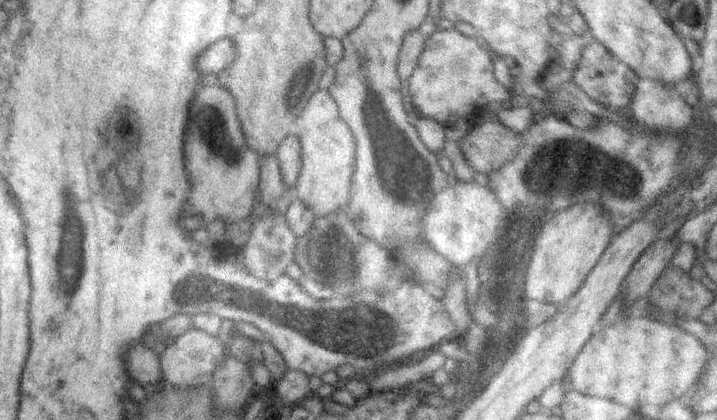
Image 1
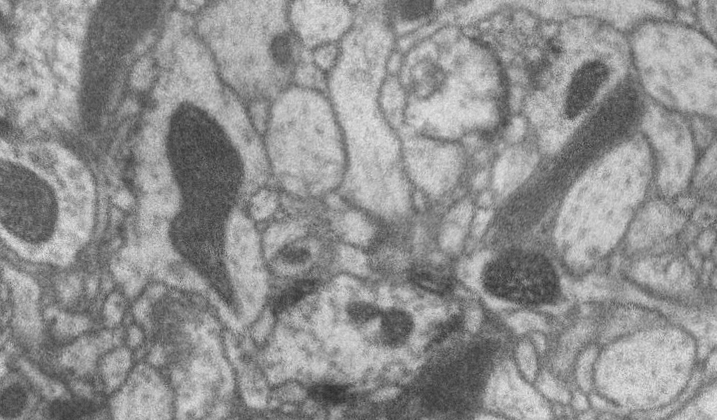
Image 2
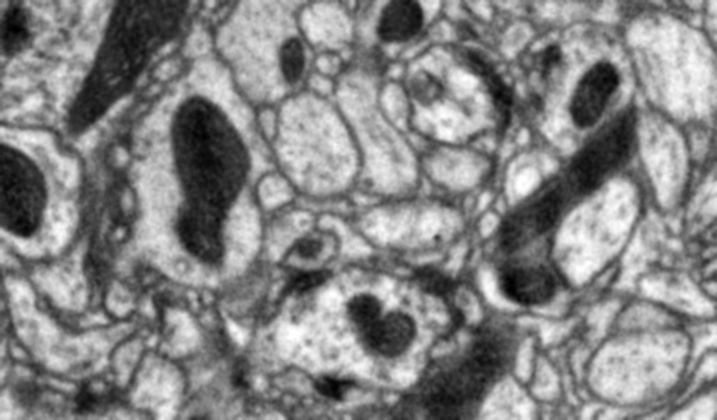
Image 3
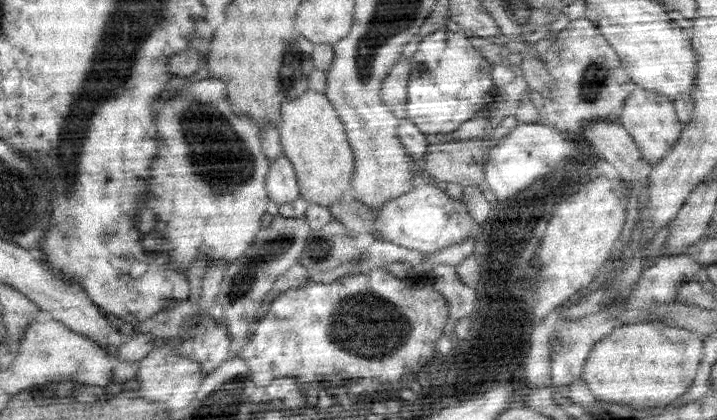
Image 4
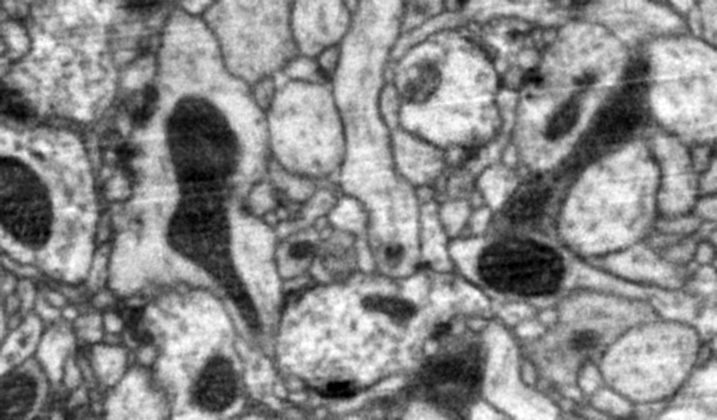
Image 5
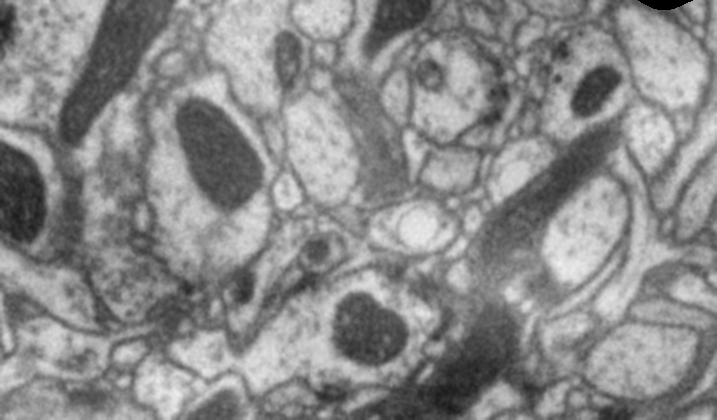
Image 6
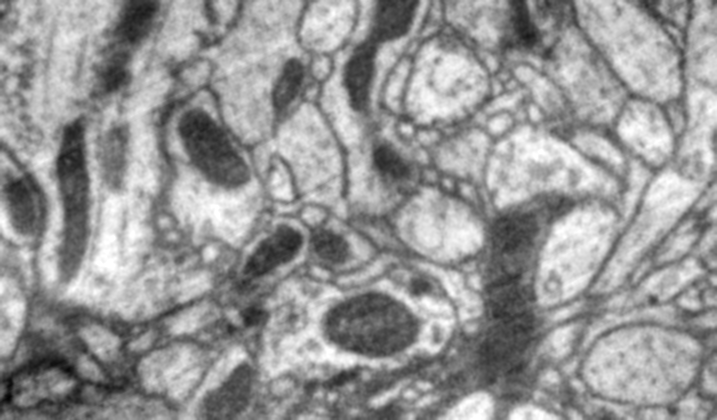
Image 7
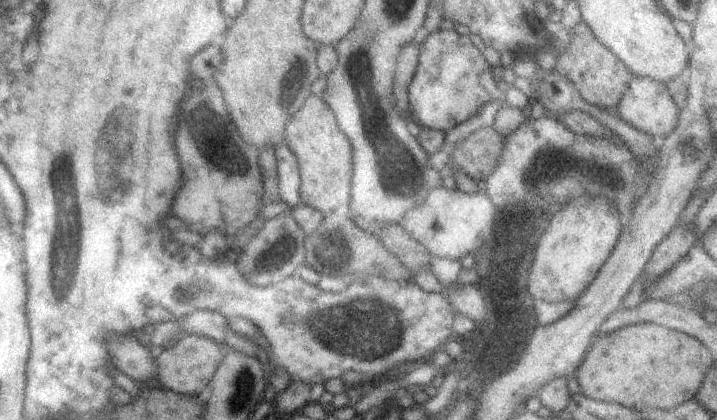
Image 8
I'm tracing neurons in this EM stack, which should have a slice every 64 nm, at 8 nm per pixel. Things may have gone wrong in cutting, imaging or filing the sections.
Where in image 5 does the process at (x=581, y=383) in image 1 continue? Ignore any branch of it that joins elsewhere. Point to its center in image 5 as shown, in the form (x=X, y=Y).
(x=645, y=365)

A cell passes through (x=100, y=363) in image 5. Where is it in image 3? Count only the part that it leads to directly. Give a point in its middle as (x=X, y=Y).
(x=125, y=359)

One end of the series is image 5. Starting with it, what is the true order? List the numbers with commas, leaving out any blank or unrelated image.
5, 2, 3, 6, 4, 7, 8, 1

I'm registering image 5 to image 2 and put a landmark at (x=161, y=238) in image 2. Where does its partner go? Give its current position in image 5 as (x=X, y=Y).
(x=163, y=237)

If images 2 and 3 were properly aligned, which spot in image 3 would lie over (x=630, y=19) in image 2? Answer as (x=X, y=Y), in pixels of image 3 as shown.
(x=636, y=23)

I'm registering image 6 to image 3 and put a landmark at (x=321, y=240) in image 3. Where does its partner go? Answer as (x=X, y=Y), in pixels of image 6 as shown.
(x=324, y=241)

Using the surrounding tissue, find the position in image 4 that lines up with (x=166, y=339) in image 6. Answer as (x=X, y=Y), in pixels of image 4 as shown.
(x=163, y=338)

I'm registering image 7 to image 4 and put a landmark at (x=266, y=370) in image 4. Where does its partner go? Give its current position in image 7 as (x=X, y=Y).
(x=267, y=370)

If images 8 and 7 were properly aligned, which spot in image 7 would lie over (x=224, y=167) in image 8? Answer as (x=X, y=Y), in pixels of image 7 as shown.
(x=220, y=171)

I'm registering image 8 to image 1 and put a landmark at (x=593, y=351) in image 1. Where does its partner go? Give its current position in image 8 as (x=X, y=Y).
(x=600, y=353)

